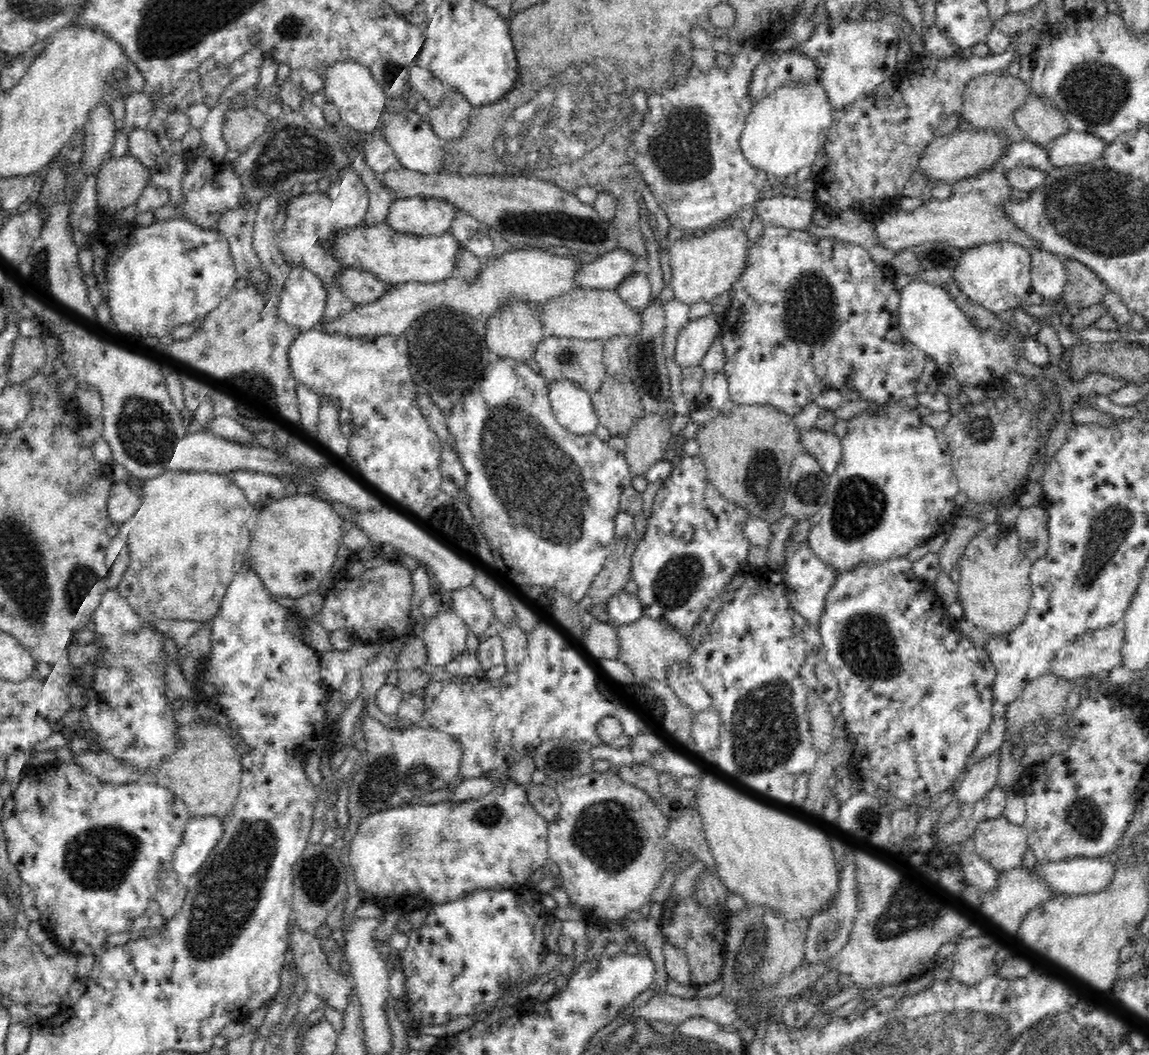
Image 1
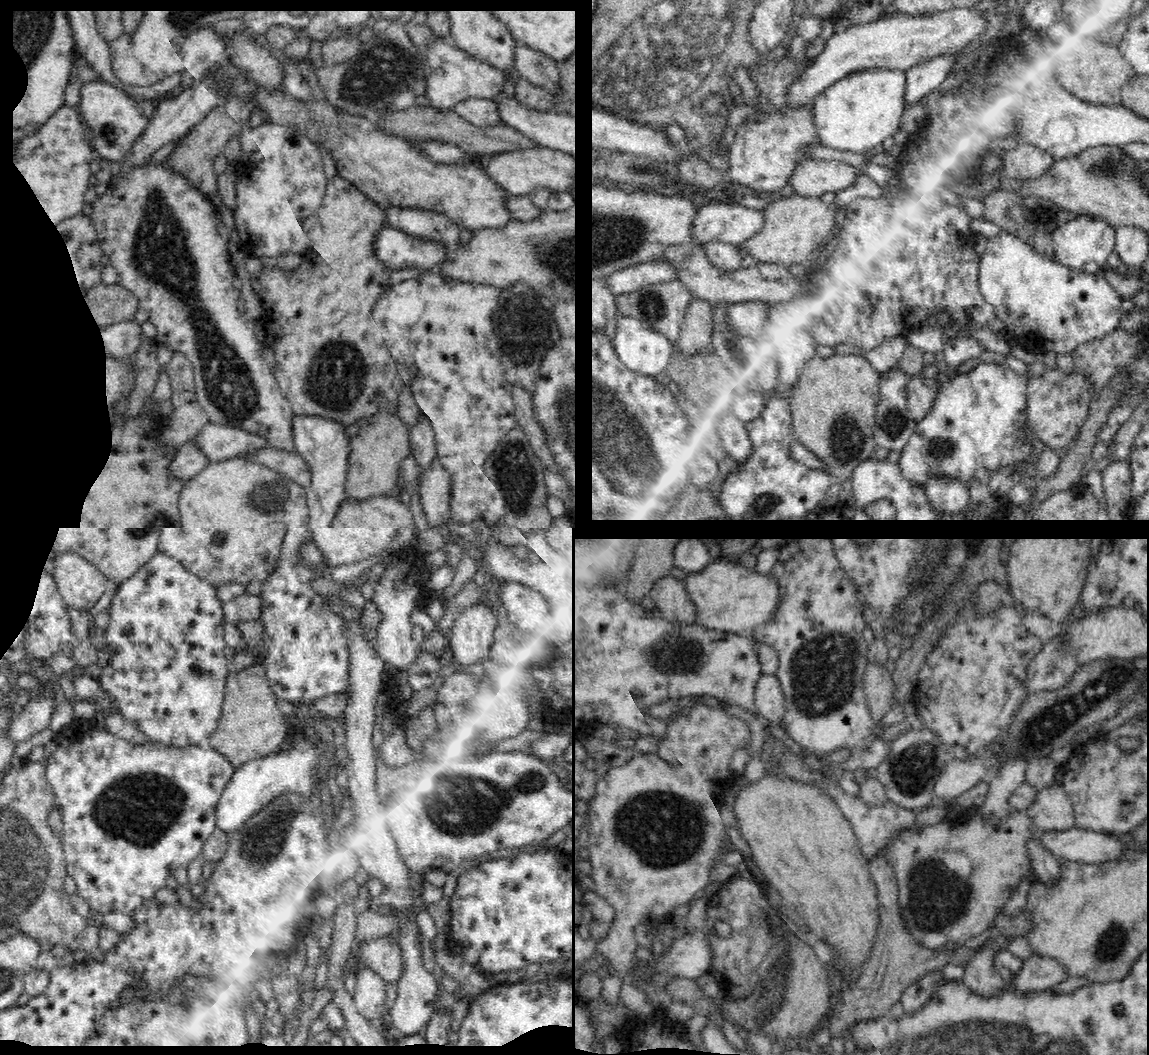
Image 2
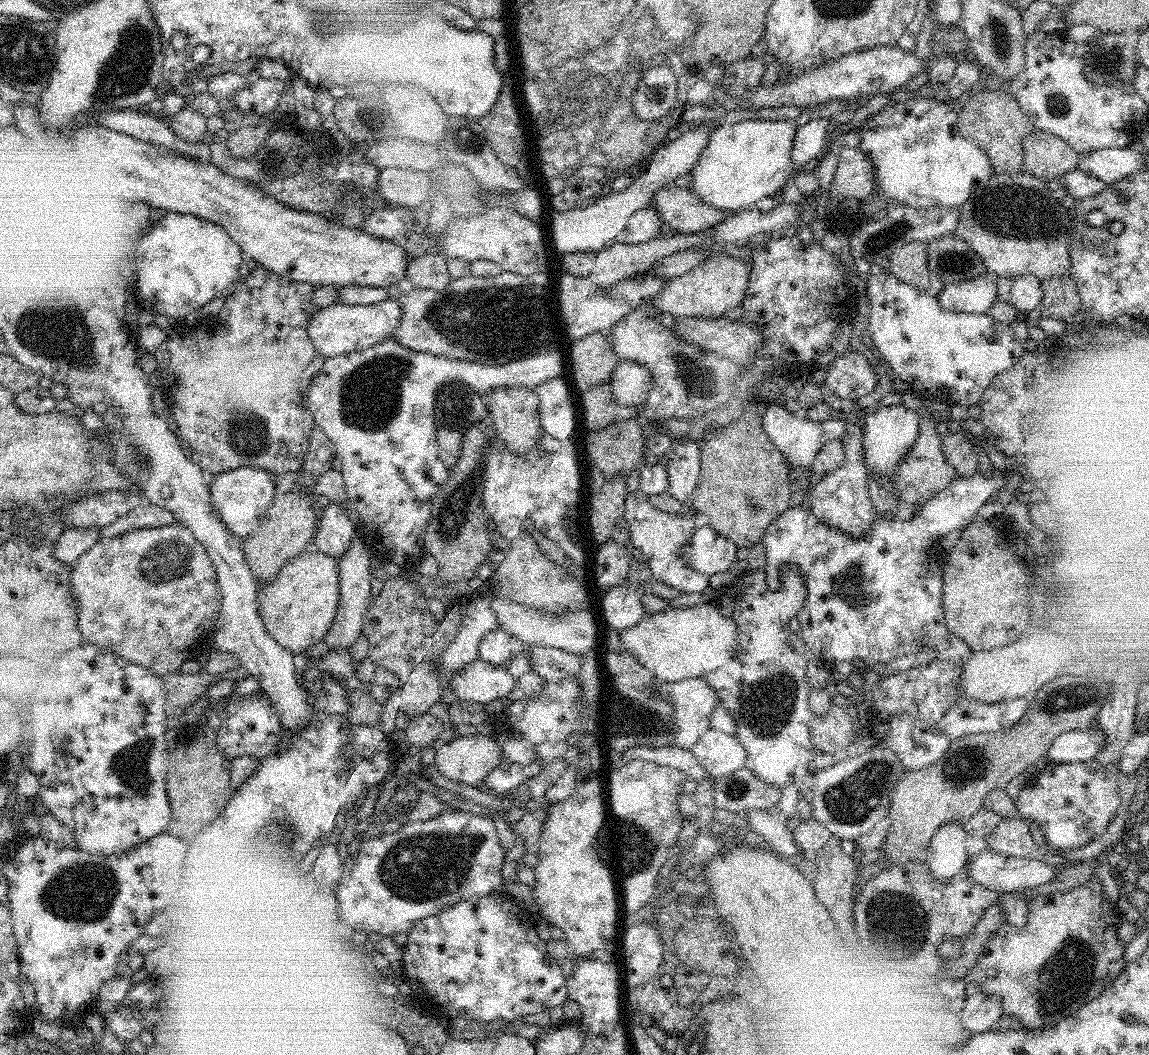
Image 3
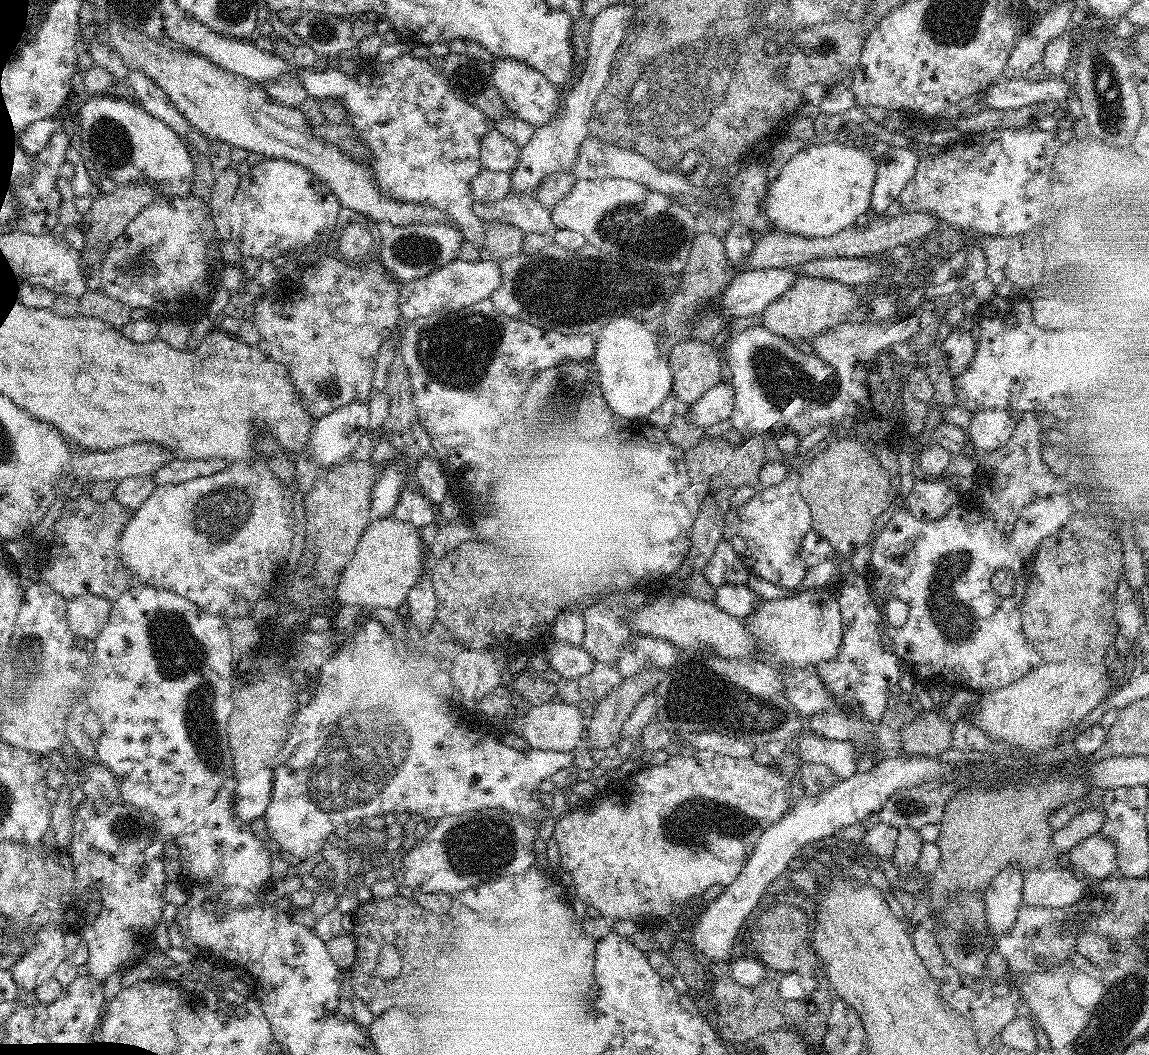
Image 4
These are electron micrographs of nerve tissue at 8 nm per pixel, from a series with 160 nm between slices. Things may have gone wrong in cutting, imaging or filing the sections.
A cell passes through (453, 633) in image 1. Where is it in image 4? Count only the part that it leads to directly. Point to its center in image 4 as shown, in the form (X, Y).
(474, 674)

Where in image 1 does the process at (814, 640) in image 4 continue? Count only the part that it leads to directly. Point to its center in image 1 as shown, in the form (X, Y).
(650, 648)

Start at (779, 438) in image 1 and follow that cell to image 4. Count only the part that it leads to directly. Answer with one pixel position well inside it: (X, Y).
(847, 488)

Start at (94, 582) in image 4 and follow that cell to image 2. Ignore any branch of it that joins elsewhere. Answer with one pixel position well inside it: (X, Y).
(116, 513)

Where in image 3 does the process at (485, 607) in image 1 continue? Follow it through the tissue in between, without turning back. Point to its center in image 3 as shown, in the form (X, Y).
(498, 647)

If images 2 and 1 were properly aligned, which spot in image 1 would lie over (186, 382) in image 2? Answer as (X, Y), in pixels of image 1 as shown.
(97, 436)

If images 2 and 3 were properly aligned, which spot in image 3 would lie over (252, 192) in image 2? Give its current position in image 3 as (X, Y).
(150, 251)

